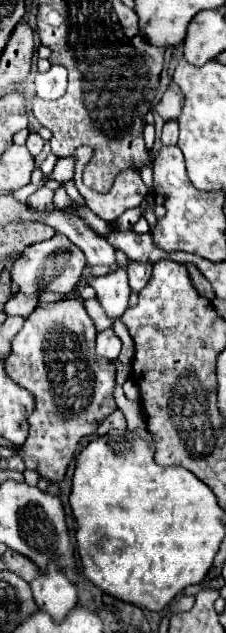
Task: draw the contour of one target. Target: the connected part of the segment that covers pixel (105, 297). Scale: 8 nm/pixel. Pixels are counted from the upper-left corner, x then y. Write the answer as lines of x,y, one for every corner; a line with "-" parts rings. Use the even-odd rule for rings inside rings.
119,266
119,270
109,272
105,276
89,278
87,282
95,288
97,300
101,302
103,310
107,312
107,316
111,316
115,320
127,310
131,290
129,290
127,268
125,266

